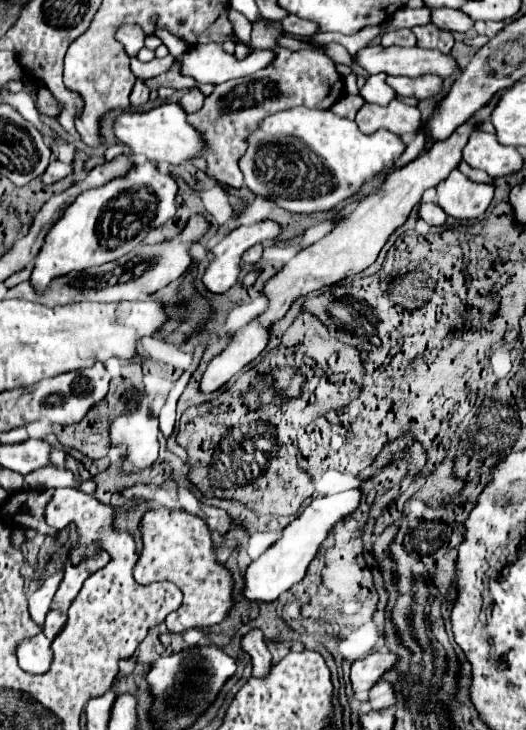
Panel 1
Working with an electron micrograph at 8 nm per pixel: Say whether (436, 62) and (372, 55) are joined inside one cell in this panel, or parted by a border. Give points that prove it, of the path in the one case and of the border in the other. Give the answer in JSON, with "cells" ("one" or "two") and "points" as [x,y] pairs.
{"cells":"one","points":[[405,57]]}

